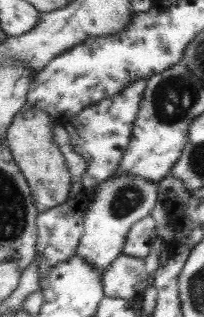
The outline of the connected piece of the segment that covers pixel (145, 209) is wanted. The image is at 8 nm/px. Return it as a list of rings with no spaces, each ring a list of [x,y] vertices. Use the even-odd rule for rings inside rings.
[[[128,173],[113,175],[93,189],[91,204],[84,215],[83,234],[77,247],[77,255],[80,255],[86,263],[90,263],[96,271],[100,271],[100,276],[102,276],[104,271],[110,267],[110,263],[123,254],[125,237],[132,225],[150,216],[159,197],[157,184]]]

